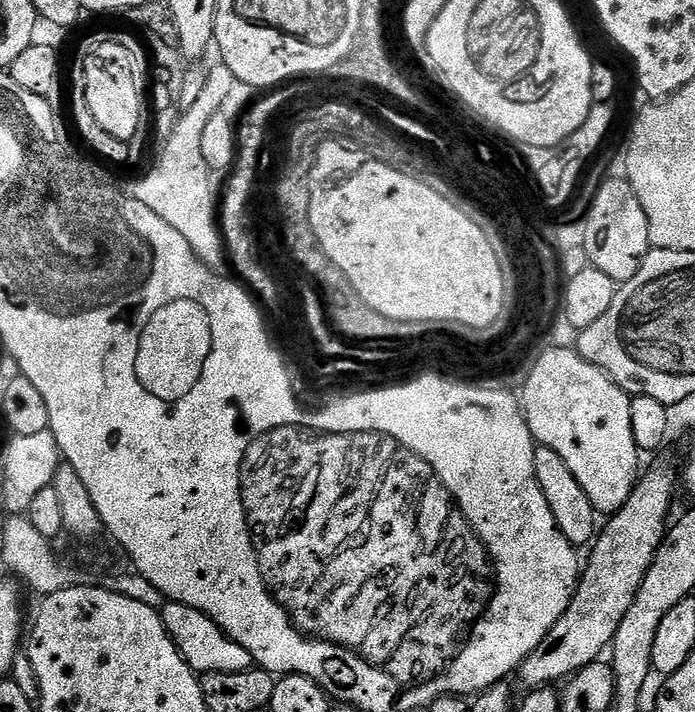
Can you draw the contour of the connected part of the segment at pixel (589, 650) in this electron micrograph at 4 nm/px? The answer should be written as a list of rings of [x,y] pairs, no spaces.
[[[656,464],[648,473],[645,471],[643,475],[639,477],[636,481],[636,489],[630,494],[628,499],[619,510],[614,513],[611,517],[612,520],[608,525],[601,527],[599,529],[598,535],[591,545],[588,560],[586,556],[586,563],[583,565],[582,571],[580,573],[580,582],[576,585],[576,592],[572,596],[572,601],[570,606],[566,606],[566,614],[562,614],[562,618],[558,618],[558,622],[550,630],[550,634],[546,634],[546,638],[542,638],[542,642],[538,642],[538,646],[535,650],[525,660],[520,663],[520,667],[516,669],[514,676],[515,679],[520,679],[521,689],[531,690],[533,688],[542,688],[545,686],[555,685],[557,682],[555,680],[560,680],[559,682],[567,681],[568,677],[576,675],[576,673],[581,672],[586,666],[597,663],[601,659],[600,656],[609,651],[614,634],[618,634],[618,626],[622,626],[622,618],[626,618],[626,610],[630,610],[630,602],[634,602],[634,594],[638,594],[638,586],[642,586],[642,578],[646,578],[646,570],[650,570],[650,566],[654,562],[654,554],[660,549],[660,544],[664,541],[664,533],[668,531],[670,524],[668,520],[668,515],[672,512],[672,499],[676,496],[676,484],[678,488],[678,472],[671,468],[668,464]]]

